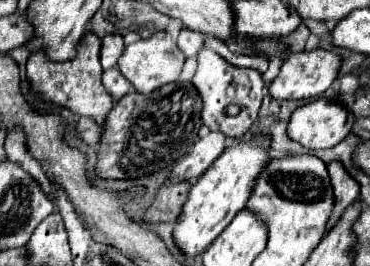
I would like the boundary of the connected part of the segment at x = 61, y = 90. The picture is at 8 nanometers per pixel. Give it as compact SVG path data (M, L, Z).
M87 32L77 44L77 56L73 60L53 62L43 50L33 52L27 60L27 78L33 90L41 92L47 100L69 108L77 116L91 116L99 124L105 124L105 118L113 108L113 98L101 84L103 68L99 64L99 52L101 52L101 40L93 32Z

